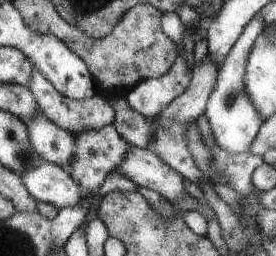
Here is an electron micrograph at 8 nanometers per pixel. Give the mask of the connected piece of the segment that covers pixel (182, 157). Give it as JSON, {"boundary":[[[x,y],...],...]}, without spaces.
{"boundary":[[[207,54],[205,60],[199,67],[194,67],[189,87],[178,95],[167,107],[164,107],[152,121],[152,137],[144,146],[155,152],[162,160],[176,169],[184,178],[197,186],[197,192],[202,192],[201,183],[207,178],[206,175],[195,165],[191,152],[187,147],[186,133],[192,123],[196,123],[197,118],[203,115],[206,110],[209,94],[213,91],[217,79],[217,67],[209,59]]]}

